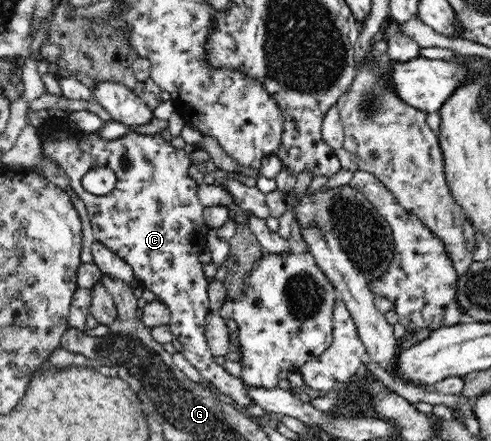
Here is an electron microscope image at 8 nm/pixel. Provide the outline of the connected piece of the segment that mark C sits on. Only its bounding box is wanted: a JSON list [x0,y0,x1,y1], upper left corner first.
[39,115,256,408]

